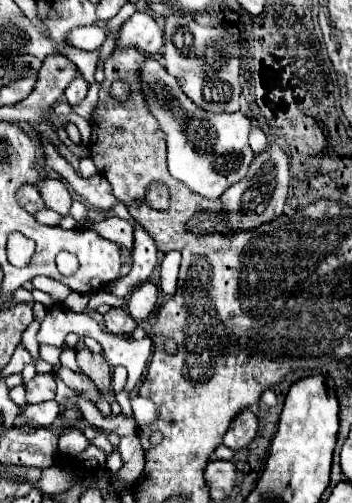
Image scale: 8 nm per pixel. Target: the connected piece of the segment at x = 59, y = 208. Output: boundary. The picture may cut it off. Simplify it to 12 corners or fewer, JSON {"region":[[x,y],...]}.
{"region":[[58,179],[38,183],[46,209],[66,215],[72,195]]}

